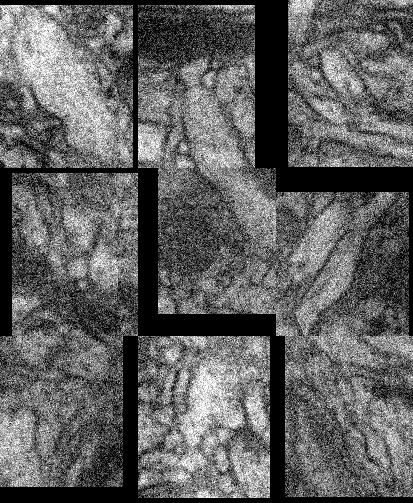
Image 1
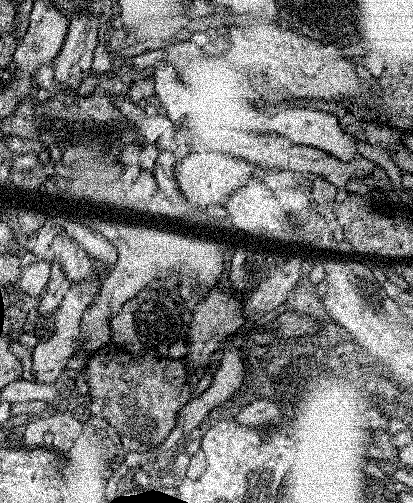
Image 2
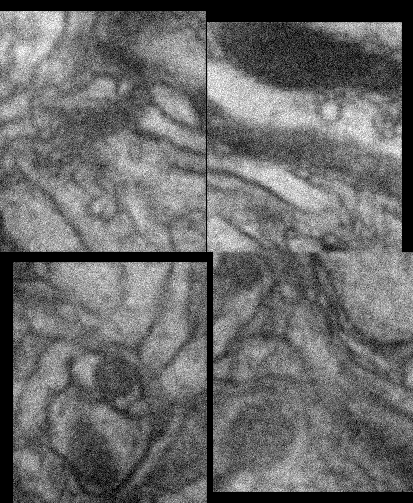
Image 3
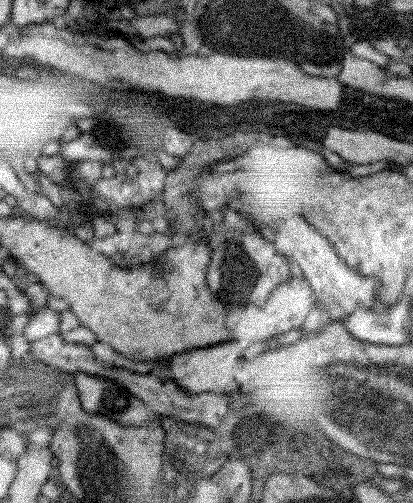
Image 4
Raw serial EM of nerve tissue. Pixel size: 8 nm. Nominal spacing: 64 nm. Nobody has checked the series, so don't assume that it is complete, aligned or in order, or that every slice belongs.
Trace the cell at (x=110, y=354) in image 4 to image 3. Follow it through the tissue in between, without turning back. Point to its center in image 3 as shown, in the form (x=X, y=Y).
(x=76, y=315)

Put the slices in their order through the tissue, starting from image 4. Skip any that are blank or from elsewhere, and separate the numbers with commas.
4, 3, 2, 1

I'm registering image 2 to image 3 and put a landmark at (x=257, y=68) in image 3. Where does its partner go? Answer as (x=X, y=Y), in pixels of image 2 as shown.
(x=308, y=22)

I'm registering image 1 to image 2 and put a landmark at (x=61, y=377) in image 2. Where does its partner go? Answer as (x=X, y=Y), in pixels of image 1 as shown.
(x=201, y=450)

